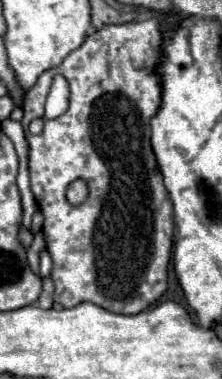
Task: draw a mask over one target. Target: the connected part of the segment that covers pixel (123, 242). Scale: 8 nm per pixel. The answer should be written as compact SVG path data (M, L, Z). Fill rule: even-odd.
M154 17L124 25L104 25L88 35L82 47L72 51L58 67L44 71L24 97L22 127L30 145L30 187L44 215L42 231L48 243L46 249L54 261L54 301L62 307L74 307L90 301L112 313L136 315L152 307L166 291L166 269L172 257L174 215L172 201L160 179L150 147L150 119L160 107L160 85L158 77L154 75L154 69L162 59L162 37L158 29L160 21L162 19ZM54 75L66 77L70 85L70 107L64 115L46 119L40 135L32 135L28 133L28 123L44 115L44 103ZM74 179L84 179L90 187L88 199L78 207L72 207L66 201L66 187Z

